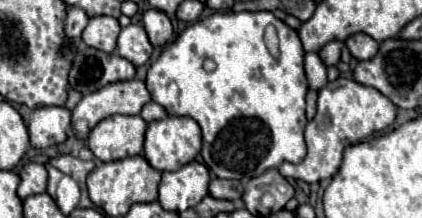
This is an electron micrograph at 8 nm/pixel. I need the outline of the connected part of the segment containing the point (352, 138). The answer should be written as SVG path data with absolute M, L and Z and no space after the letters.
M339 77L333 83L327 83L319 91L317 113L307 123L307 157L299 165L281 165L279 173L287 179L301 179L305 183L317 183L331 179L343 157L343 149L351 143L359 143L369 135L387 129L395 121L397 107L381 95L377 89L361 85L353 79Z

